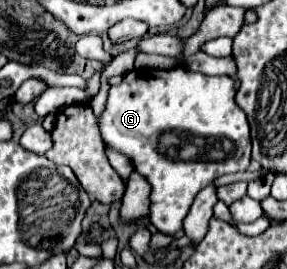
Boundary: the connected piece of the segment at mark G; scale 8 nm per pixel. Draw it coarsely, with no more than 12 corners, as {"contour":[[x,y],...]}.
{"contour":[[137,69],[107,145],[151,183],[151,223],[251,163],[231,77]]}

